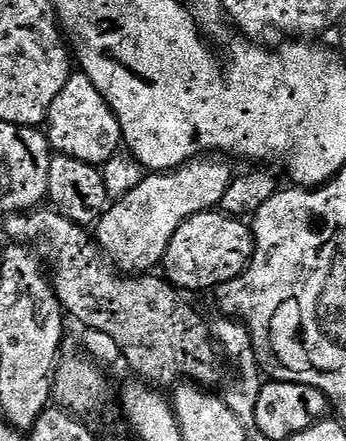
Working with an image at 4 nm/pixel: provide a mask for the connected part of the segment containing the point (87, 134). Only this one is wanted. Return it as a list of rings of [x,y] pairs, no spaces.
[[[73,74],[66,86],[62,86],[62,94],[54,98],[48,111],[46,135],[53,153],[97,166],[104,165],[122,148],[120,123],[114,110],[110,110],[98,86],[94,86],[94,82],[90,82],[90,78],[83,74]]]

